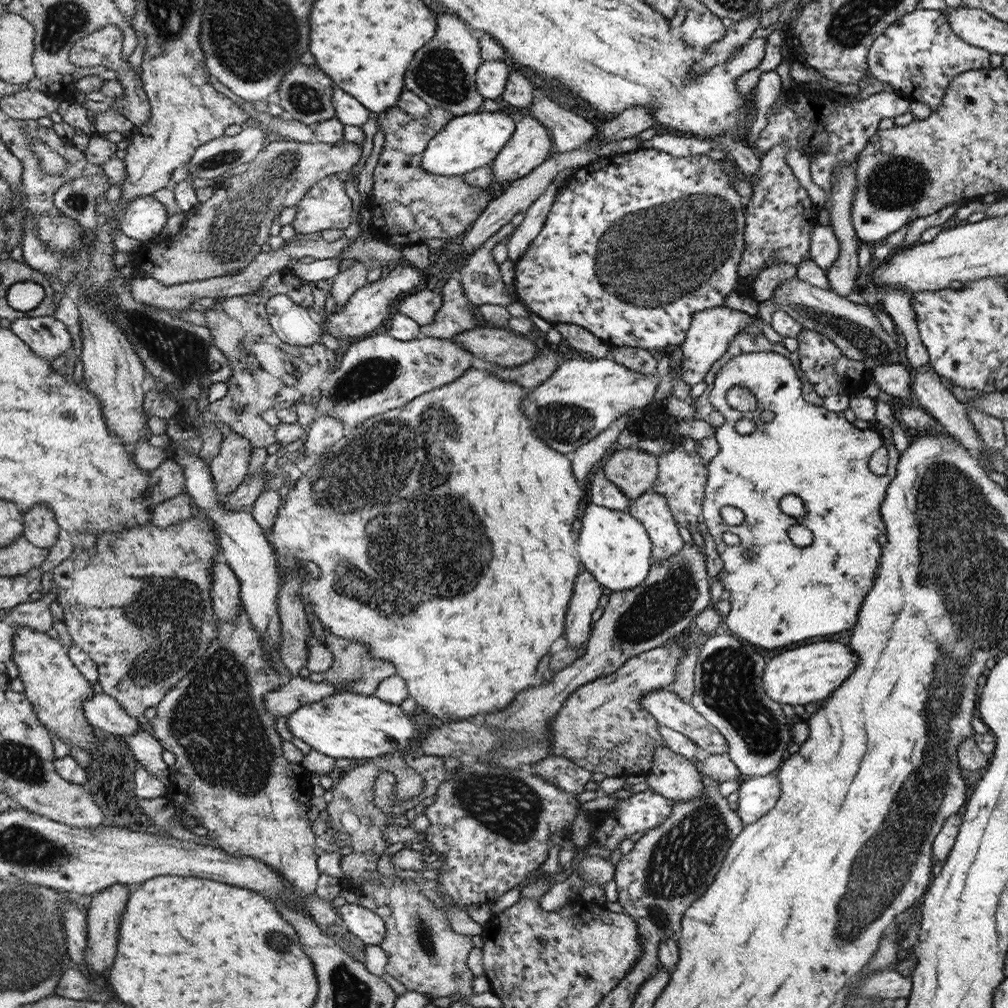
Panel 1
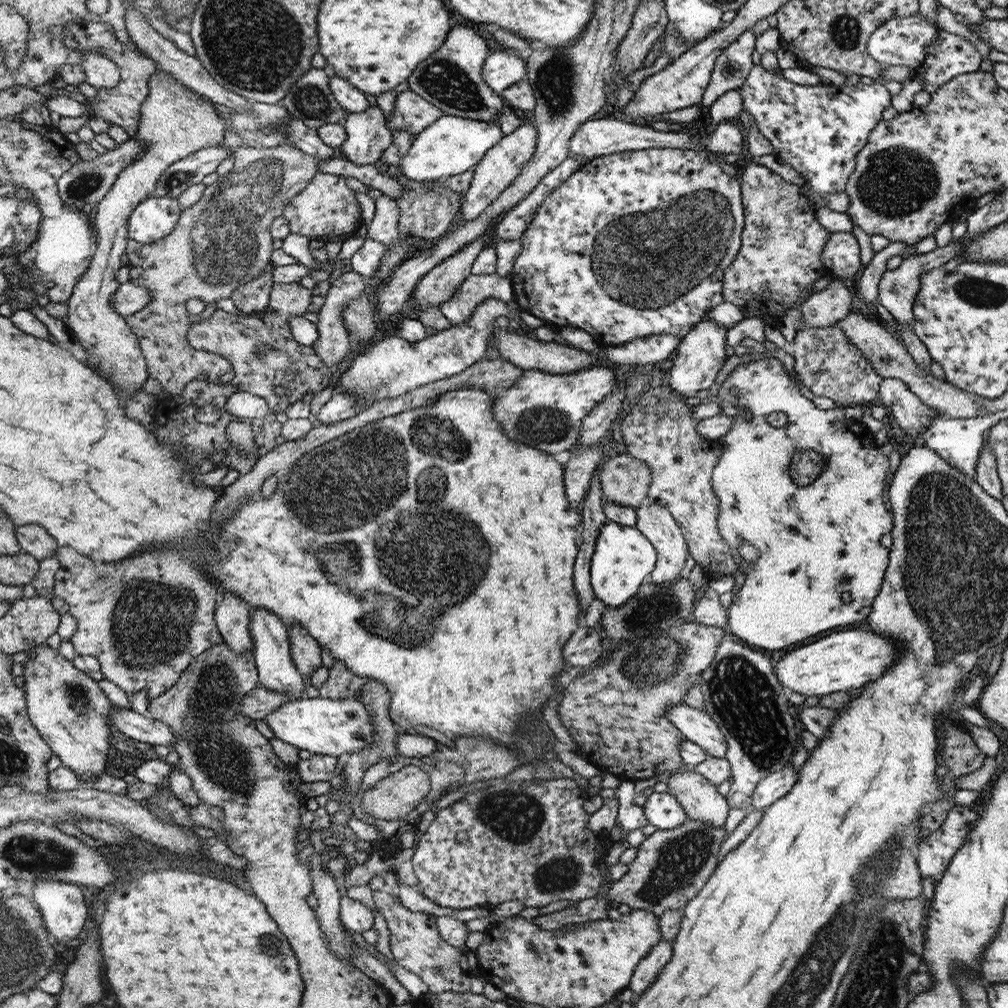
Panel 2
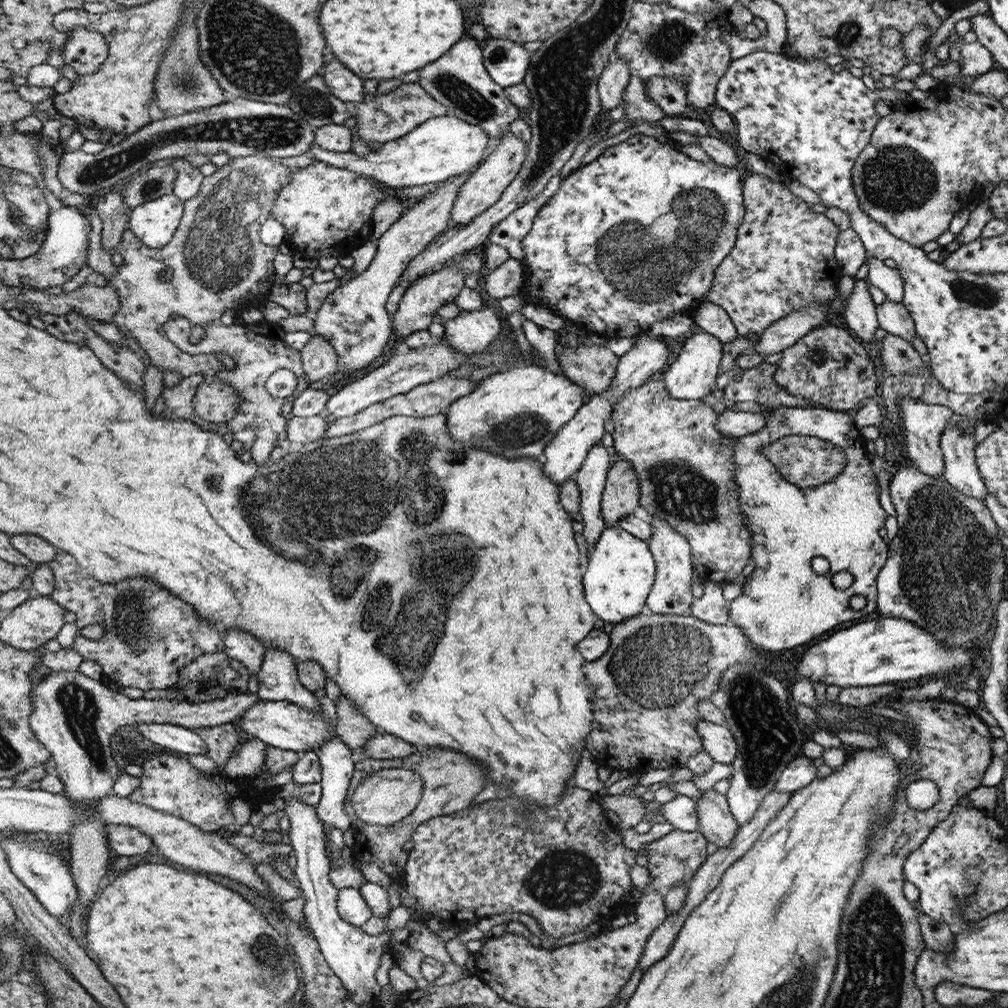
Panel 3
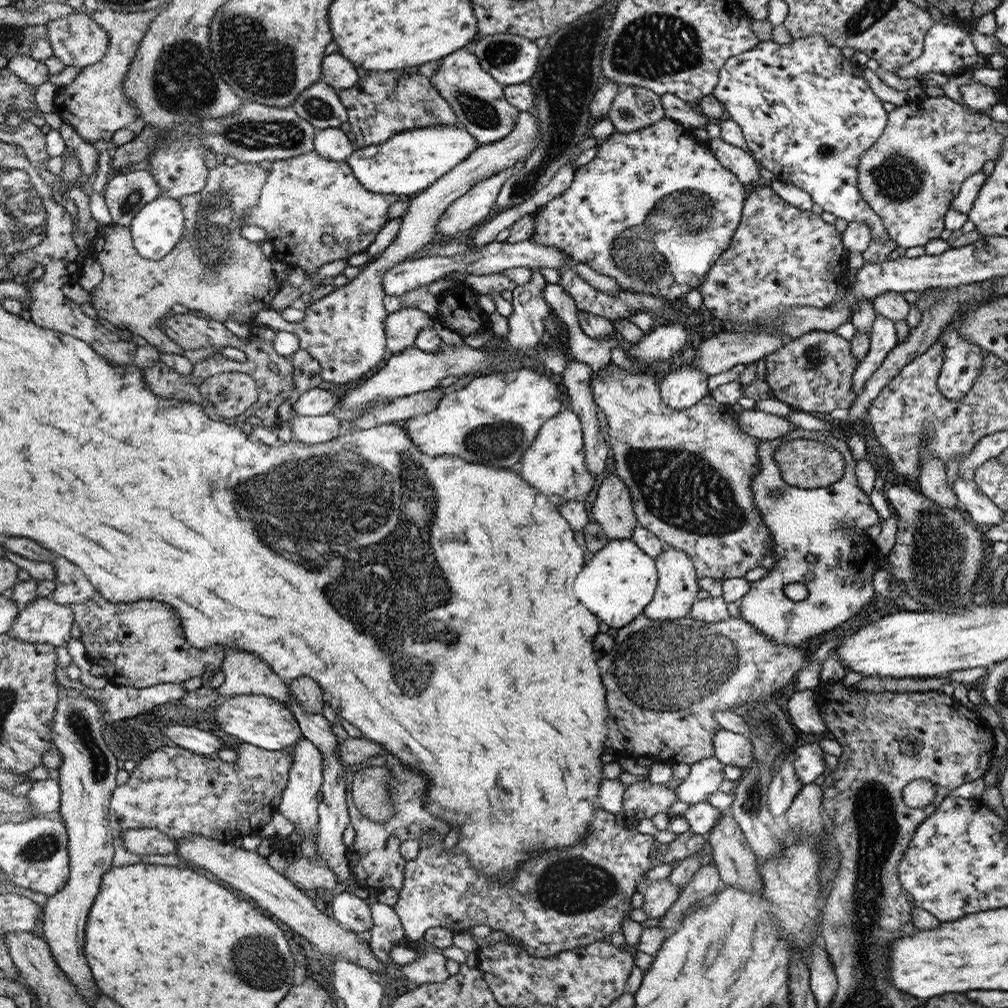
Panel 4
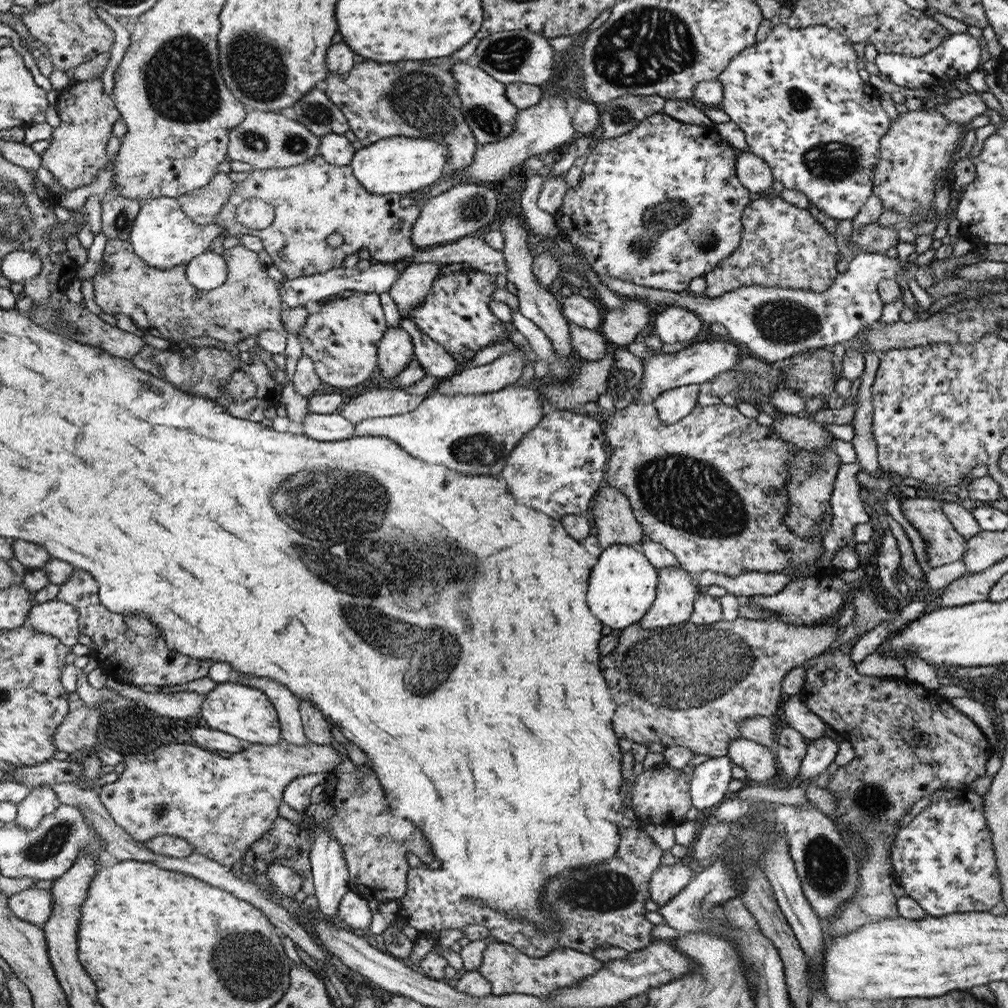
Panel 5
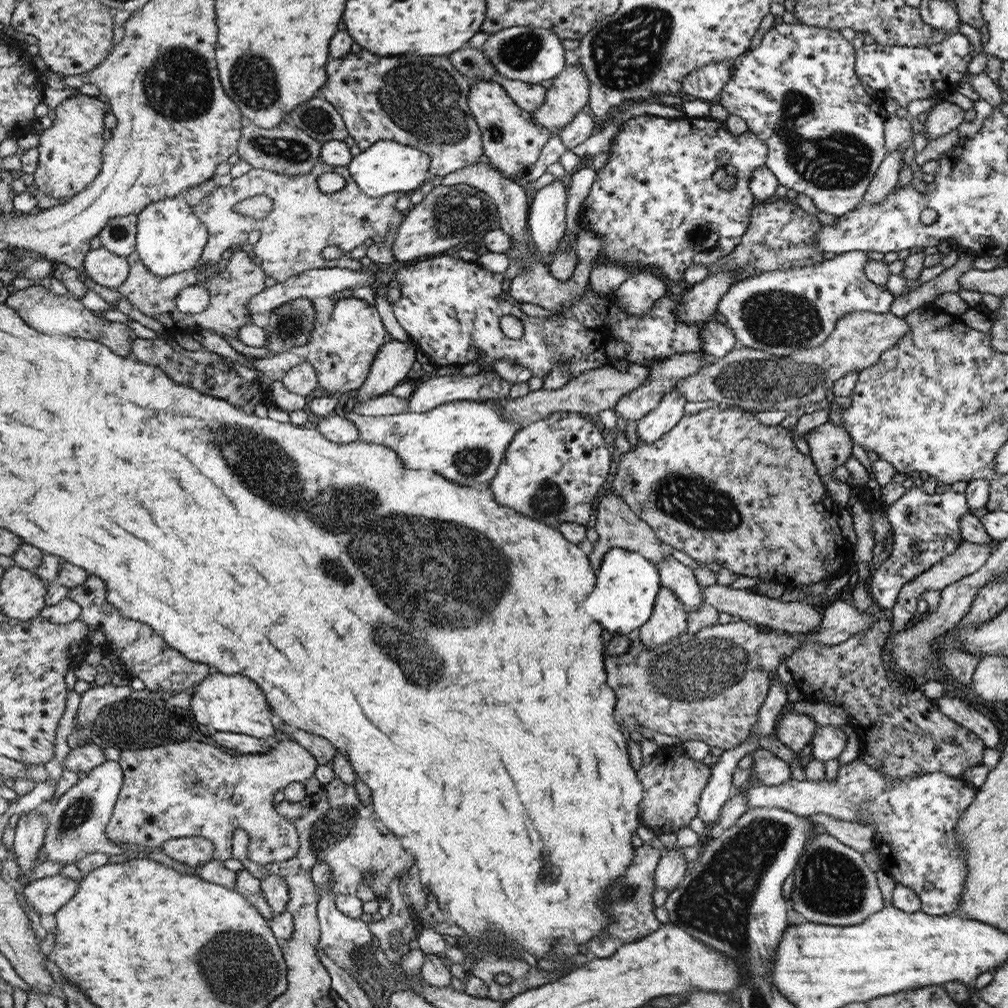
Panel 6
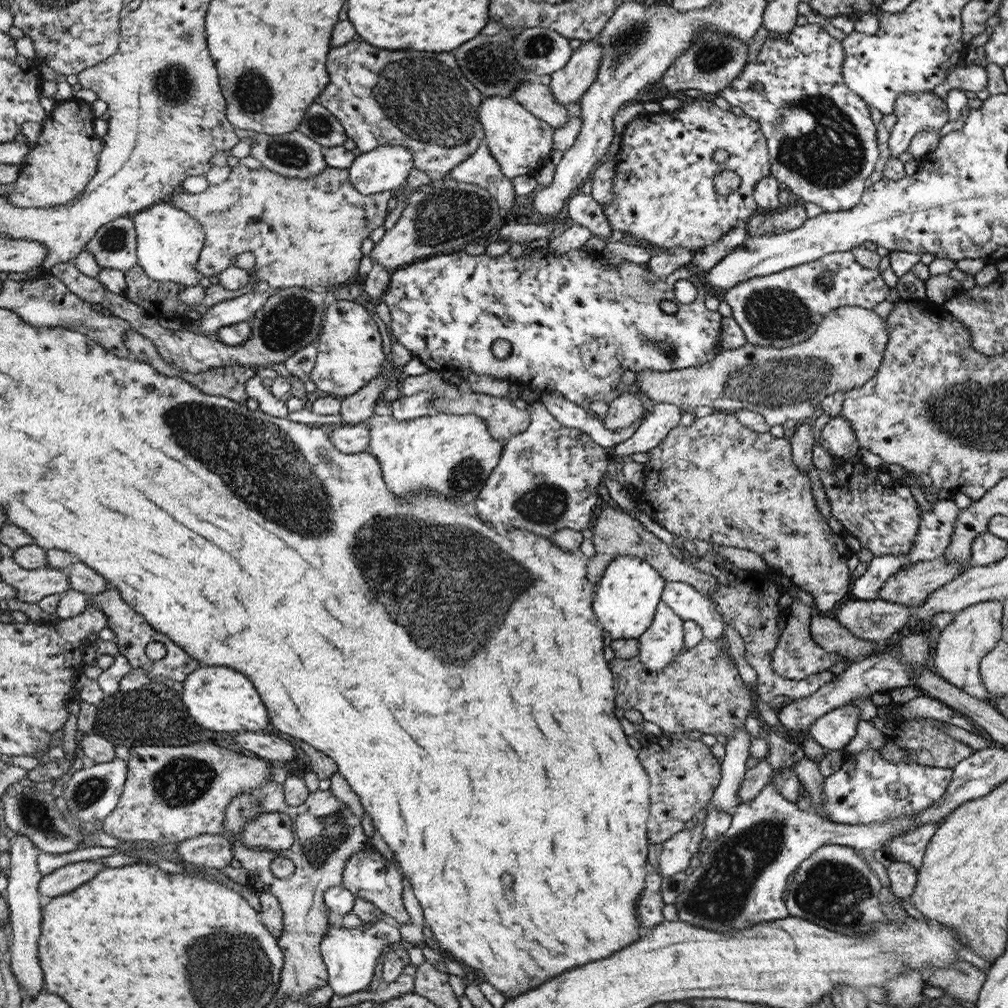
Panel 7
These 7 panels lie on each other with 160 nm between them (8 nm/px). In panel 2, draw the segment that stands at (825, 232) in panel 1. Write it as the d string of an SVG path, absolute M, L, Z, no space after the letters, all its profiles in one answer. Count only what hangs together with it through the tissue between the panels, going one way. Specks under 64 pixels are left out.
M834 232L821 252L821 263L832 276L852 278L860 268L861 248L852 233Z

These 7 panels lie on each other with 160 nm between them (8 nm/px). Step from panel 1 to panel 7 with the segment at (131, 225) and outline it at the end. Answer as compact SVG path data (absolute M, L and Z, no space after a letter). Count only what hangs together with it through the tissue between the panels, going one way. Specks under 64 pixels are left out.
M170 202L158 203L134 217L138 233L138 264L145 273L157 281L178 281L184 288L198 285L202 275L197 271L197 262L205 248L203 226Z

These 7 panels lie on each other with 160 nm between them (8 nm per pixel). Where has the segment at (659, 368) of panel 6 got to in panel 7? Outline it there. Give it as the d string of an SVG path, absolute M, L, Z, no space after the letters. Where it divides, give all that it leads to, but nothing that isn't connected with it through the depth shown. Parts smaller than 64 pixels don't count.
M622 392L609 402L608 413L602 418L608 430L619 431L621 428L634 424L645 414L643 402L632 393Z

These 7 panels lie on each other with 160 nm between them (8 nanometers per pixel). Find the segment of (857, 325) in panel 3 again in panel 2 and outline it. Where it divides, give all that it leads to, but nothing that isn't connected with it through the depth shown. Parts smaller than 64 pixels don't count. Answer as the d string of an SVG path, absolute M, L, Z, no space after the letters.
M890 242L880 252L873 253L872 260L863 270L860 282L858 281L860 298L864 300L864 304L877 303L879 282L888 260L892 256L903 254L905 248L907 248L907 244L904 242Z

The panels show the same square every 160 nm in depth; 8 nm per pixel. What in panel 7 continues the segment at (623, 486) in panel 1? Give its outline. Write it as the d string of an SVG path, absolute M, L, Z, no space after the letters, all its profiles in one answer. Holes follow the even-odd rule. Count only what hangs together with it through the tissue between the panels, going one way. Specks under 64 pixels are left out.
M606 508L602 510L591 530L593 532L591 540L594 543L596 553L590 557L586 578L592 580L594 584L598 584L601 581L605 575L605 570L609 567L609 562L614 560L614 558L620 555L634 555L636 558L644 559L655 567L662 575L662 578L666 578L666 582L690 584L690 586L709 598L710 594L713 594L718 588L718 583L714 576L696 570L682 553L677 553L670 549L660 538L648 531L640 521L620 508ZM814 613L809 622L812 640L815 640L828 652L839 652L843 656L843 662L848 664L856 660L865 659L872 653L879 653L889 649L893 642L901 637L901 634L892 636L886 641L864 640L854 636L833 615Z

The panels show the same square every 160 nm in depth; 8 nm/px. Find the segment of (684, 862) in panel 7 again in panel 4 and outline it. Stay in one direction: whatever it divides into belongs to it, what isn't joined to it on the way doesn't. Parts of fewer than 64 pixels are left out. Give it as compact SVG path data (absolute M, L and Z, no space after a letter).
M667 878L648 884L642 893L644 914L648 919L662 919L678 900L681 890L678 885L672 885Z

